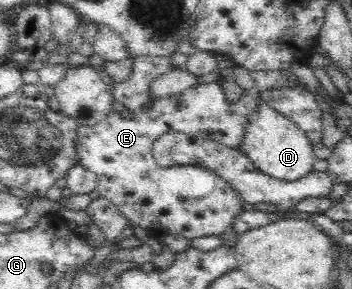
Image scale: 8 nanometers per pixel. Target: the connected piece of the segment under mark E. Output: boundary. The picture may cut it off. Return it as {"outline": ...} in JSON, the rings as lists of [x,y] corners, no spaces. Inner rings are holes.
{"outline":[[[141,56],[132,58],[131,73],[127,79],[116,81],[111,84],[111,93],[114,99],[113,111],[107,113],[98,124],[79,125],[77,127],[77,139],[75,139],[75,152],[77,152],[77,164],[85,170],[95,174],[98,179],[97,191],[101,198],[107,198],[114,203],[118,210],[132,223],[146,229],[153,237],[159,234],[176,234],[187,240],[199,239],[201,237],[213,237],[220,234],[225,235],[224,247],[233,248],[237,243],[238,236],[232,235],[233,217],[244,210],[241,208],[241,198],[235,190],[219,178],[209,169],[196,168],[195,165],[171,165],[163,167],[156,164],[152,154],[154,141],[166,133],[184,133],[201,136],[207,140],[213,140],[232,147],[238,148],[243,141],[247,115],[255,107],[257,102],[253,96],[243,94],[235,104],[229,104],[221,83],[225,80],[219,76],[215,81],[207,84],[195,85],[186,89],[183,94],[172,95],[166,98],[152,100],[149,95],[149,83],[157,79],[159,75],[171,70],[171,58],[159,58]],[[131,109],[133,117],[123,117],[121,111]]]}

